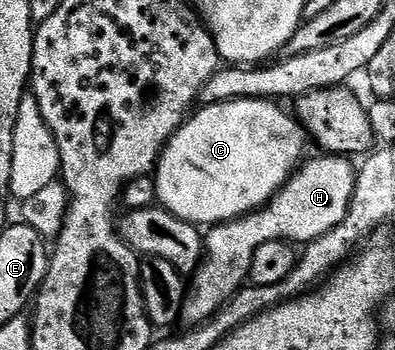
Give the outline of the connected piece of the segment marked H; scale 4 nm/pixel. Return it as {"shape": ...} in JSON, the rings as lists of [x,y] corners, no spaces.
{"shape":[[[342,154],[321,155],[315,160],[307,159],[269,204],[246,216],[213,225],[205,233],[202,263],[189,277],[182,298],[180,320],[183,325],[193,326],[211,320],[243,288],[250,274],[252,254],[256,254],[264,242],[285,240],[295,246],[307,245],[344,220],[354,193],[355,165],[350,165]]]}

